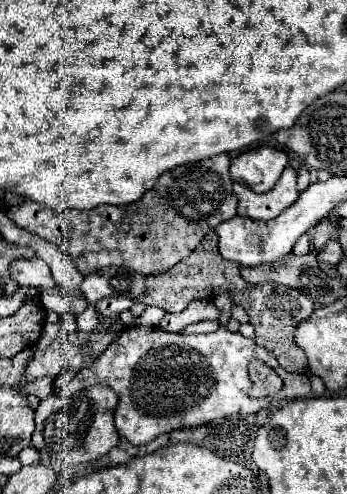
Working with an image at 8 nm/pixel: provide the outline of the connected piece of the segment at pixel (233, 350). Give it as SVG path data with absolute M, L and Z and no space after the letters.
M128 326L110 342L92 366L78 370L64 390L76 392L92 384L104 384L116 390L120 396L114 414L116 430L130 444L140 446L152 442L162 432L202 426L228 414L252 414L266 408L268 398L248 396L252 388L248 362L254 358L270 364L284 380L276 398L294 400L310 396L308 376L286 372L276 356L258 346L254 338L244 338L240 332L228 332L224 326L212 334L172 334L156 326Z

